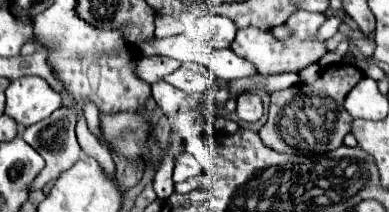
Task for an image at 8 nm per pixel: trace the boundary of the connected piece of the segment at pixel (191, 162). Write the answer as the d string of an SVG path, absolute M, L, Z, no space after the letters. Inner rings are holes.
M180 152L176 156L176 164L174 164L174 182L184 182L196 174L202 172L202 166L198 164L196 158L192 158L186 152Z

